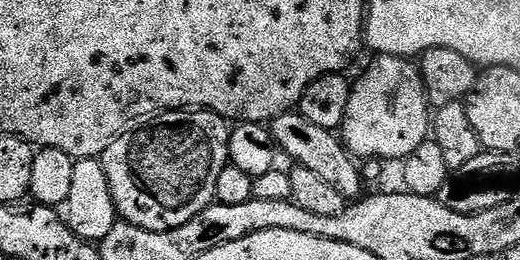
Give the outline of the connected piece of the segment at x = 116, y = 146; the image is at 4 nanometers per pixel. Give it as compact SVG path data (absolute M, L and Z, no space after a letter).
M171 110L114 137L100 159L119 217L153 232L167 232L196 218L200 210L215 203L220 170L230 163L230 130L225 118L214 112Z

